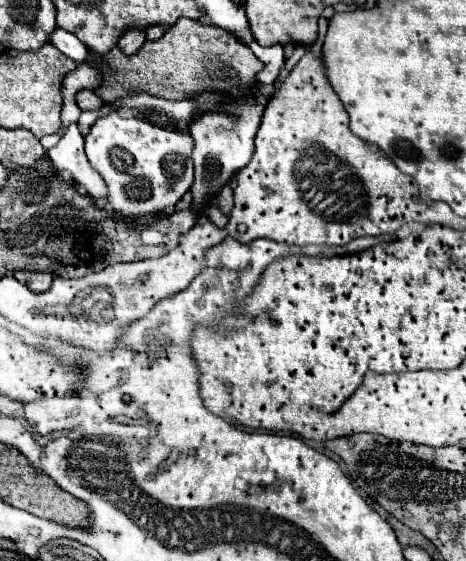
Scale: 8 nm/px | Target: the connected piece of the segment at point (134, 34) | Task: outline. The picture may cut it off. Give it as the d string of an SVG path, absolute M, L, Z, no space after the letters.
M133 26L133 28L127 28L127 30L121 34L121 38L119 38L119 48L123 50L123 54L131 56L131 54L135 54L135 52L143 46L143 42L145 42L145 30Z

